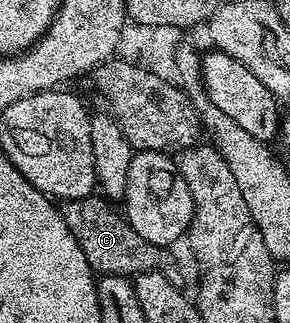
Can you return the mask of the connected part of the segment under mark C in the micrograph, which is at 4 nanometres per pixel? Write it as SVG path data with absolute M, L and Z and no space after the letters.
M91 193L82 199L67 199L60 210L72 237L80 245L88 265L99 276L125 275L137 277L147 275L149 271L160 271L173 287L182 287L182 271L174 260L173 250L155 247L153 243L144 241L136 229L132 229L121 210L113 211L111 204L101 194Z

